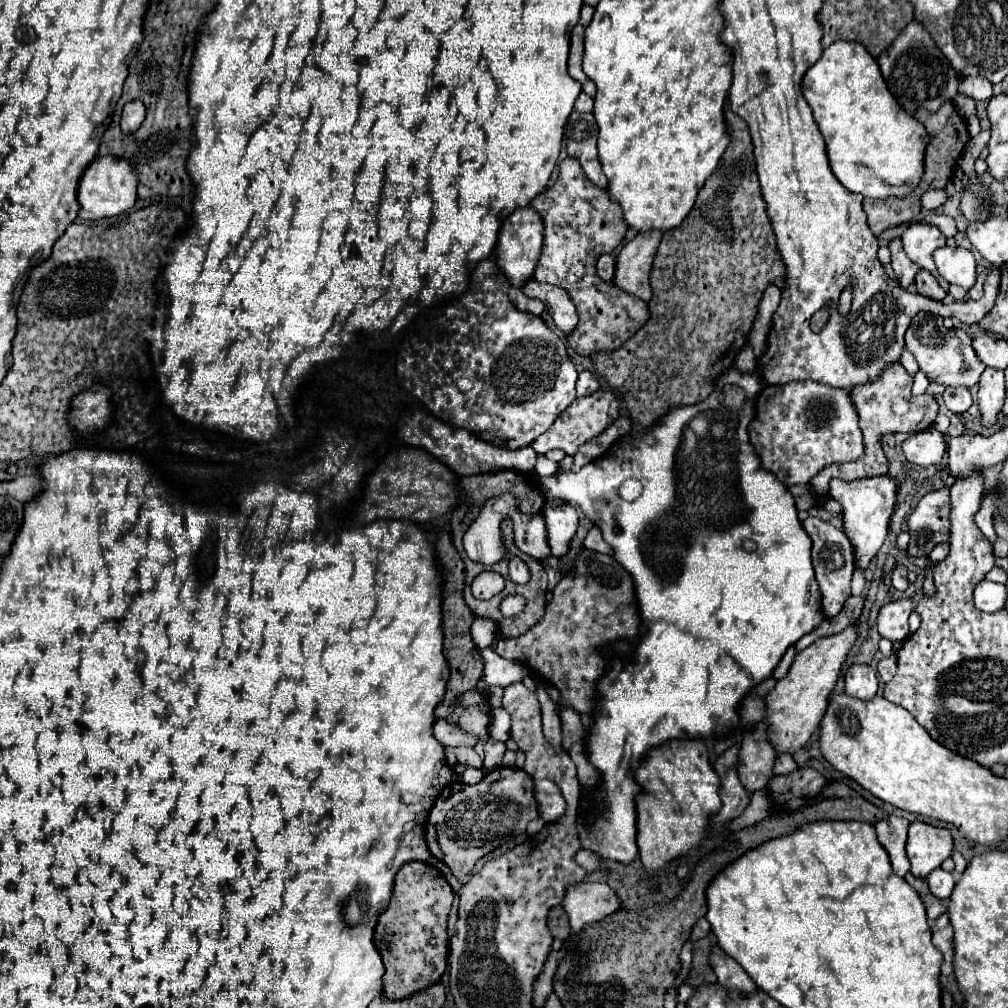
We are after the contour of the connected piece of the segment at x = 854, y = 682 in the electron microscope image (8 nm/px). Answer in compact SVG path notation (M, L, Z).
M863 664L863 666L851 666L845 672L845 694L855 696L861 700L871 700L877 694L877 672Z

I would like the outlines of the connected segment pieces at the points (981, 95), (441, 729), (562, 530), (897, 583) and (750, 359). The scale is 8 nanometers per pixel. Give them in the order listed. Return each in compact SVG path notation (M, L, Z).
M961 78L959 82L959 92L973 98L973 100L991 100L993 92L991 92L991 84L989 80L983 78Z
M435 718L435 722L433 722L433 736L443 746L475 746L475 742L477 742L475 736L459 732L457 724L449 724L443 718Z
M563 504L559 508L547 508L543 516L547 520L547 536L551 544L551 554L563 556L569 548L571 538L577 532L577 524L579 524L577 510L571 504Z
M903 564L895 566L895 570L891 574L891 584L893 584L893 588L897 592L905 592L907 590L907 586L909 586L909 582L907 582L907 566L903 566Z
M745 344L737 356L737 362L735 362L735 368L741 370L741 372L751 372L755 368L755 354L751 350L749 344Z

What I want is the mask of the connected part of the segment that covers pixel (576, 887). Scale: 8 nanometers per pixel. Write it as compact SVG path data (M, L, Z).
M577 882L565 890L561 902L571 920L571 936L575 936L585 924L603 920L603 916L621 908L617 894L601 882Z

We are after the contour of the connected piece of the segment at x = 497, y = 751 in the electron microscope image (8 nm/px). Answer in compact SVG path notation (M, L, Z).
M489 738L485 744L485 760L483 760L483 770L495 770L497 766L503 766L503 752L505 752L505 744L499 740Z

